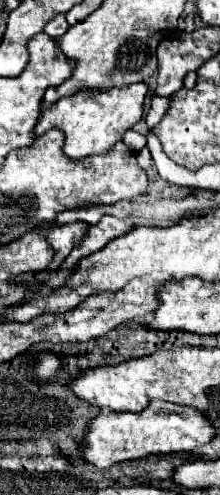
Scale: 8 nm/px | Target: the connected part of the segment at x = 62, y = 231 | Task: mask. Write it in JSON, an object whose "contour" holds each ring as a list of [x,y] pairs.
{"contour":[[[76,221],[53,227],[45,233],[52,249],[58,249],[58,257],[54,257],[54,265],[50,265],[50,269],[56,271],[60,267],[60,263],[66,259],[66,255],[85,236],[88,226],[89,224],[86,222]]]}

